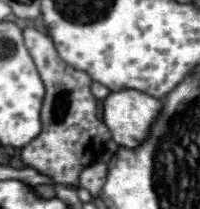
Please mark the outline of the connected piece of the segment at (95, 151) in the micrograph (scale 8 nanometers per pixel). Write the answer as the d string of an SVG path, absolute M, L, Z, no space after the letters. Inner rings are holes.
M26 27L24 41L44 81L46 97L40 113L42 131L32 143L28 143L22 149L22 161L28 167L34 167L36 171L52 177L56 183L76 187L80 171L104 155L106 143L112 139L112 135L108 127L98 119L98 101L90 91L92 85L90 75L86 71L68 65L58 55L54 41L50 39L48 33L38 31L36 27ZM100 127L102 127L102 141L100 141Z

